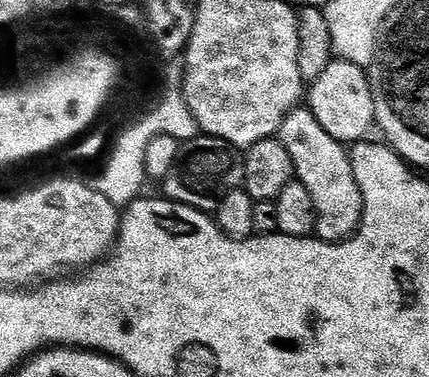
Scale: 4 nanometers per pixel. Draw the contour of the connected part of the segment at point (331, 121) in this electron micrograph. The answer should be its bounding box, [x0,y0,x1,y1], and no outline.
[308,58,376,146]

